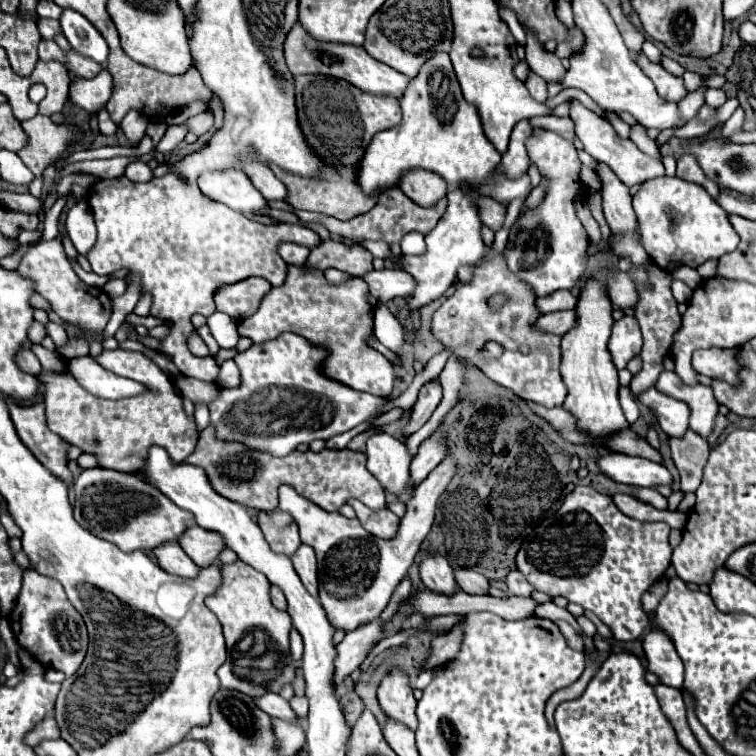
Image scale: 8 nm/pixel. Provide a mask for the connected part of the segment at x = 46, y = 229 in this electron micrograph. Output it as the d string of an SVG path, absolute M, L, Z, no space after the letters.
M66 196L60 197L53 207L45 213L45 220L43 225L43 235L40 240L42 241L49 241L55 239L58 233L58 218L63 210L63 207L66 204Z

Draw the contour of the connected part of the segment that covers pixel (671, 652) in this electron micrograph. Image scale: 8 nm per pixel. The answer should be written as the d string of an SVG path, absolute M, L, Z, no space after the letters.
M651 629L643 637L643 649L647 655L647 669L659 675L661 683L681 689L683 685L683 663L665 631Z

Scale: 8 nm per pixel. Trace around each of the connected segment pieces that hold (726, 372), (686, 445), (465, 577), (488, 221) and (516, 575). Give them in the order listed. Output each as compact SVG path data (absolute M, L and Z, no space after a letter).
M741 347L699 349L693 353L693 369L711 379L723 379L725 383L739 385L739 349Z
M687 431L685 437L671 437L671 455L681 475L681 489L695 491L701 483L703 467L709 455L709 443L695 431Z
M457 569L455 581L465 593L483 593L483 595L487 593L489 595L489 587L491 587L489 581L473 569Z
M481 199L479 201L479 215L481 215L481 221L493 229L493 231L499 231L505 223L505 217L507 217L507 207L495 203L493 199Z
M511 571L511 573L507 575L505 583L507 583L507 589L509 589L509 593L511 593L511 595L529 597L529 595L531 595L531 591L533 591L533 587L527 583L527 579L525 579L519 571Z

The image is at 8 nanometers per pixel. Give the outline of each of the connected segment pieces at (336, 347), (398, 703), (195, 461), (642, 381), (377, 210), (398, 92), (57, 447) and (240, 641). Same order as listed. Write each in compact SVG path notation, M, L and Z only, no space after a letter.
M289 265L285 283L273 287L265 295L259 311L239 323L239 335L253 339L253 343L263 343L285 331L297 333L315 345L327 347L329 357L323 363L325 375L339 379L353 389L387 397L393 389L395 371L393 365L369 345L369 339L375 337L375 307L367 303L367 295L367 283L361 277L353 277L341 285L329 285L321 271Z
M391 671L379 685L377 691L379 705L387 719L395 719L397 723L403 723L411 731L417 727L417 715L415 707L417 701L413 697L413 689L409 685L409 679L401 671Z
M209 425L205 431L201 431L199 435L199 443L195 447L195 451L185 459L185 463L203 467L211 485L215 487L215 491L219 491L219 495L237 501L241 505L247 507L255 507L261 511L271 511L277 507L277 487L279 485L291 485L301 497L317 503L319 507L323 507L325 511L339 511L341 505L347 503L347 499L357 499L363 505L367 505L369 509L377 511L377 509L385 509L387 501L385 501L385 491L381 487L381 483L367 471L365 463L367 463L367 455L361 451L351 451L351 449L323 449L319 453L313 451L291 451L287 457L273 457L269 453L259 453L259 451L251 451L241 443L225 443L219 441L215 437L215 429L213 425Z
M663 269L651 271L651 283L653 283L653 289L637 287L639 289L639 303L633 307L635 317L637 317L639 325L641 325L641 333L643 333L643 351L641 351L643 369L637 375L633 375L633 379L631 379L631 391L633 391L635 397L655 385L655 379L663 371L661 359L663 359L663 355L667 353L667 349L669 349L669 345L673 341L673 333L681 325L681 315L677 311L677 301L675 301L673 293L671 293L671 275L667 271L663 271Z
M389 189L385 191L377 205L369 211L369 213L363 213L363 215L357 215L349 221L341 221L341 219L335 219L335 217L327 217L323 213L309 213L309 211L295 211L303 221L311 221L311 223L319 223L323 225L331 235L339 237L339 239L353 239L353 237L359 237L359 239L365 239L365 241L385 241L387 245L393 245L397 239L401 239L405 233L409 231L419 231L419 233L429 233L435 225L437 225L437 219L445 213L445 205L447 205L447 199L441 199L437 205L433 207L419 207L417 203L413 203L407 195L403 195L403 191L399 189Z
M299 23L291 29L291 33L285 39L285 59L287 59L287 65L293 75L299 75L299 73L331 75L337 79L345 79L351 85L359 87L361 91L367 91L367 93L379 95L379 97L401 99L403 91L407 89L407 83L411 83L411 77L373 59L371 55L367 55L367 51L363 47L339 45L339 43L319 43L319 41L311 39Z
M11 403L9 413L21 441L37 457L37 461L49 473L53 473L67 485L73 485L73 473L67 467L67 453L71 449L71 443L59 439L59 435L53 435L53 431L49 431L45 419L45 405L37 403L31 407L19 407Z
M237 561L223 565L221 587L205 599L205 605L223 625L227 641L227 661L217 671L223 689L235 689L249 697L259 697L267 691L279 693L283 685L289 685L295 679L295 667L289 651L289 631L293 623L287 611L273 607L269 587L271 583L267 583L263 573L247 567L243 561Z

